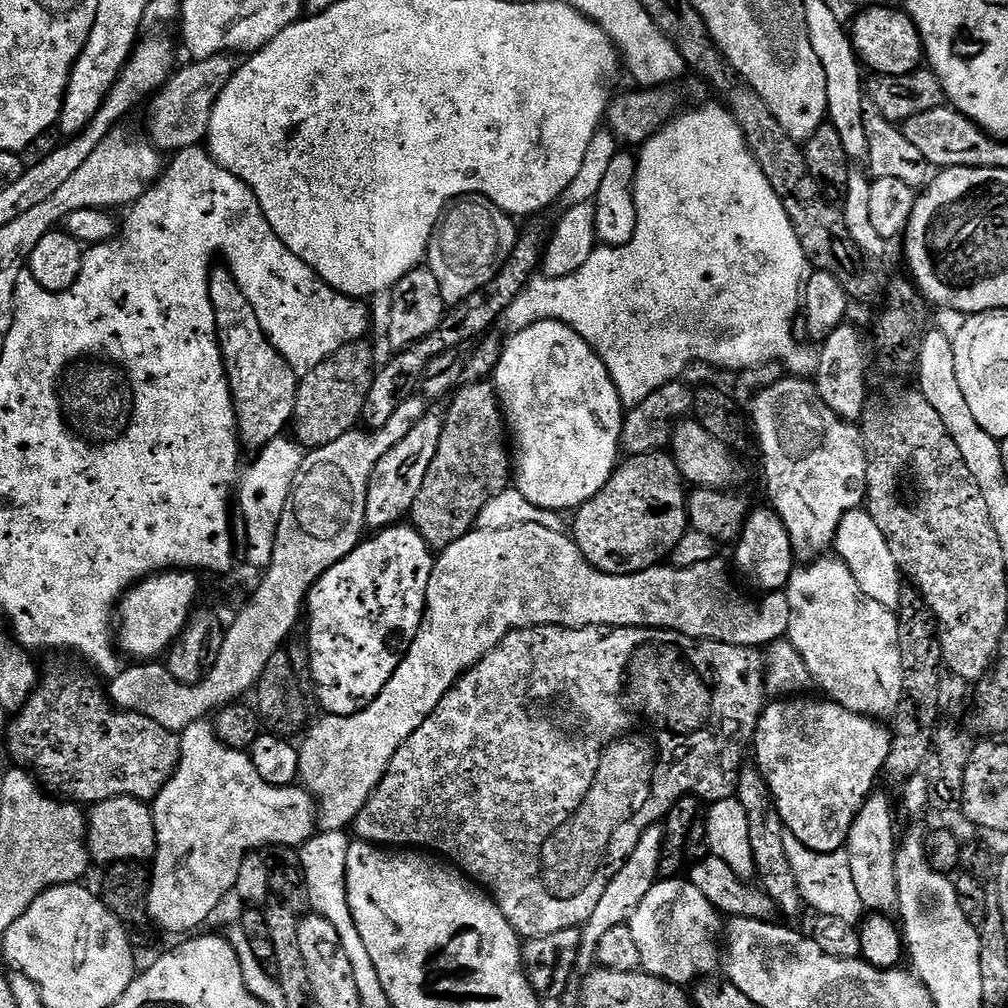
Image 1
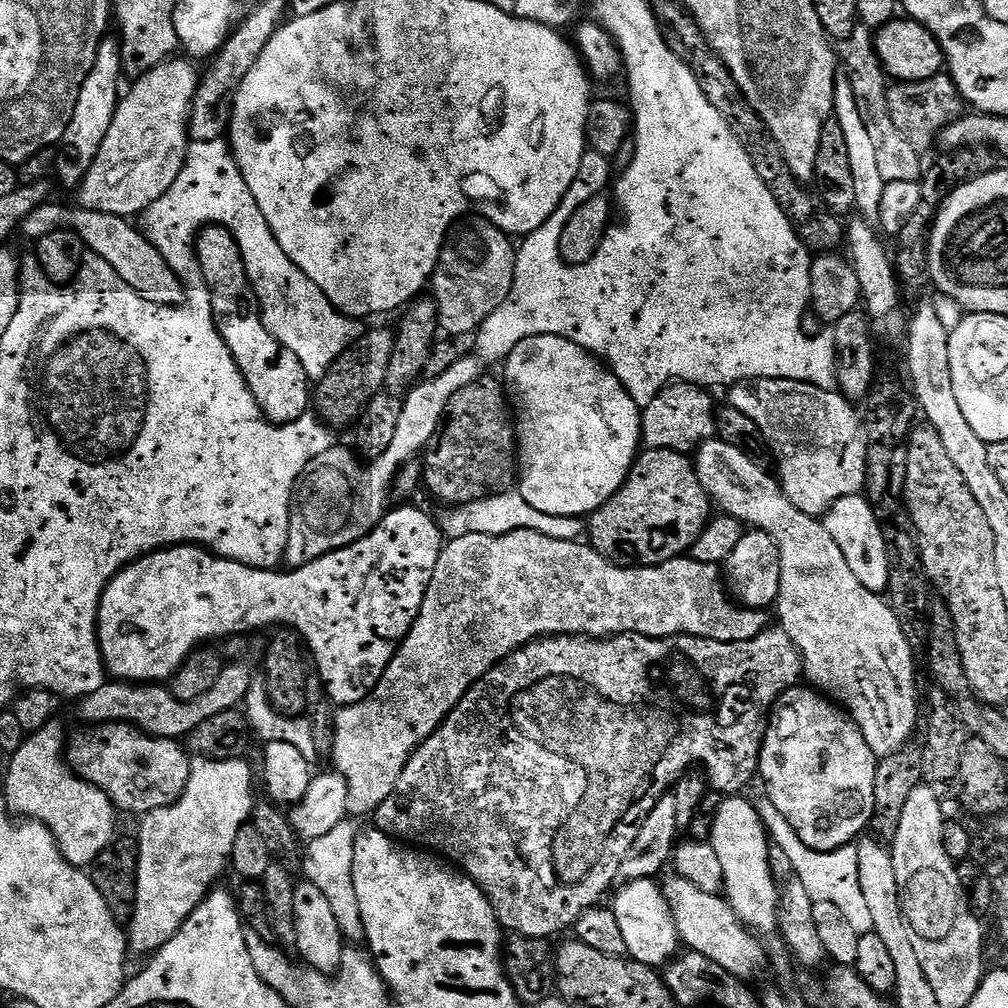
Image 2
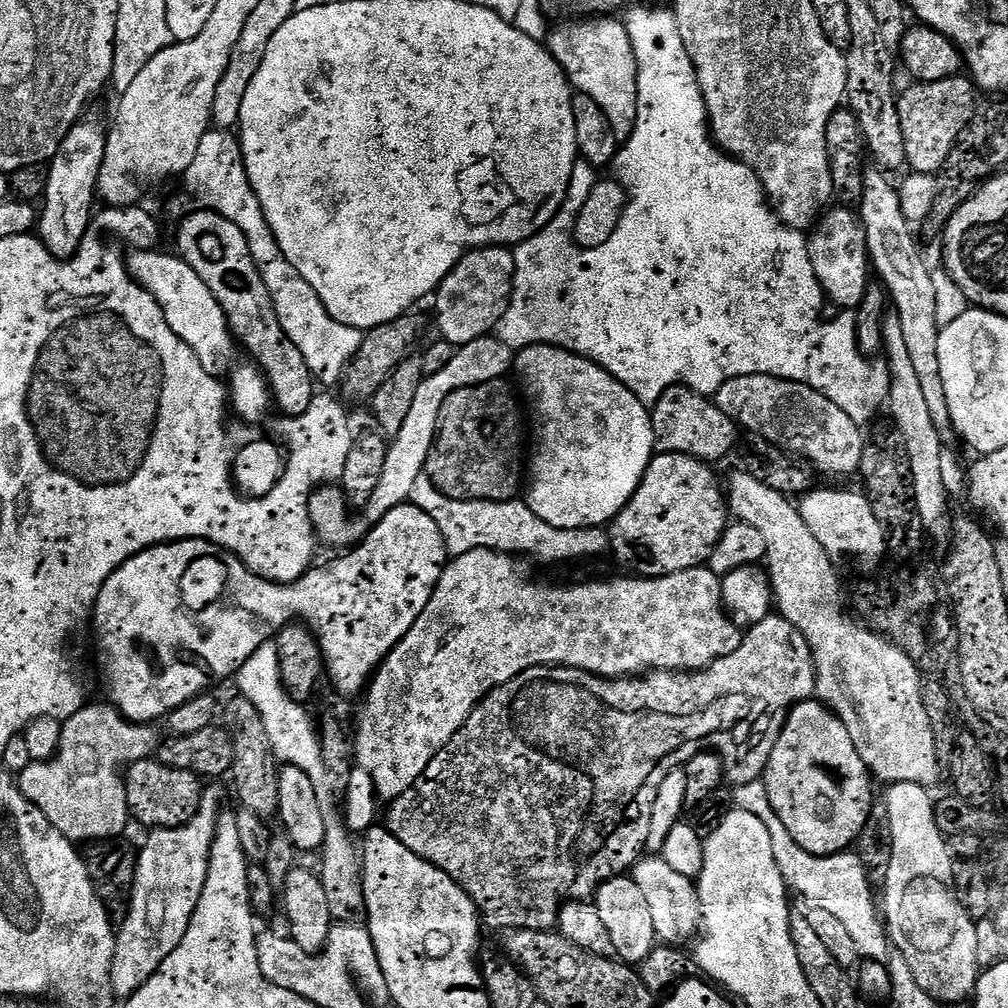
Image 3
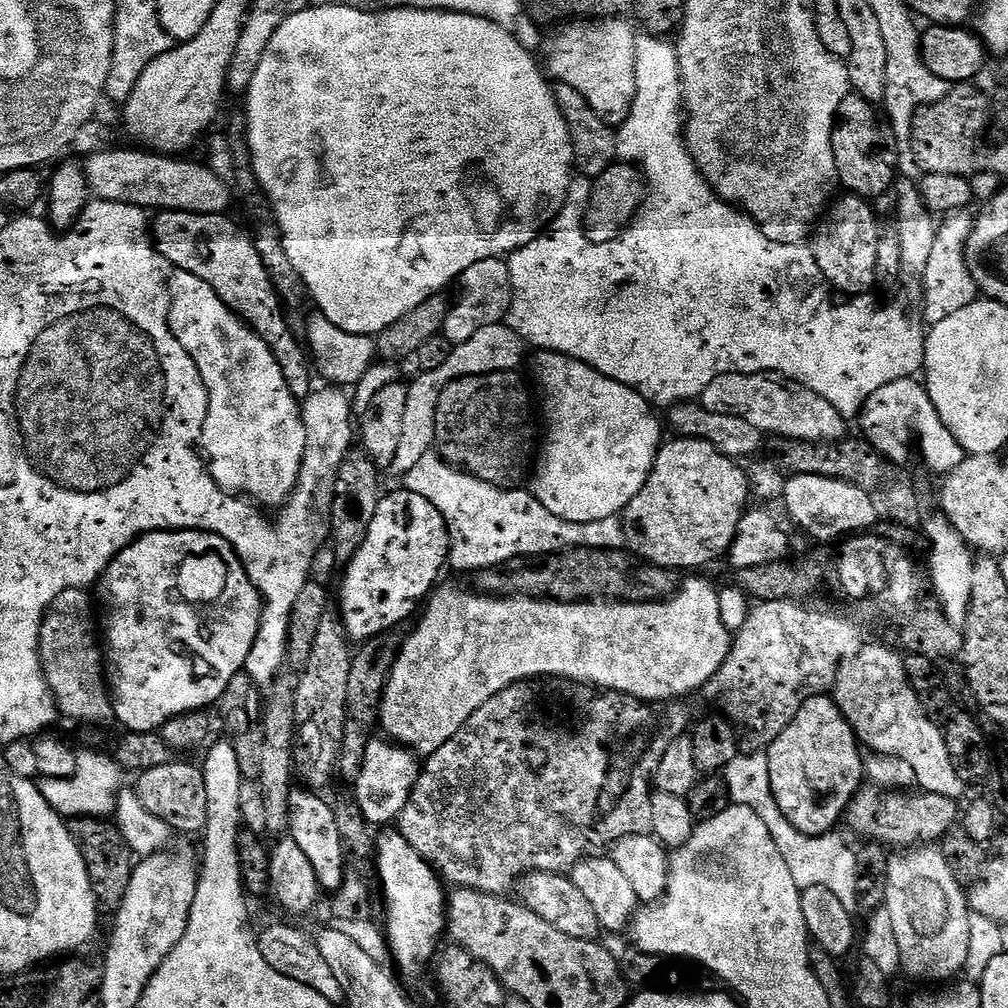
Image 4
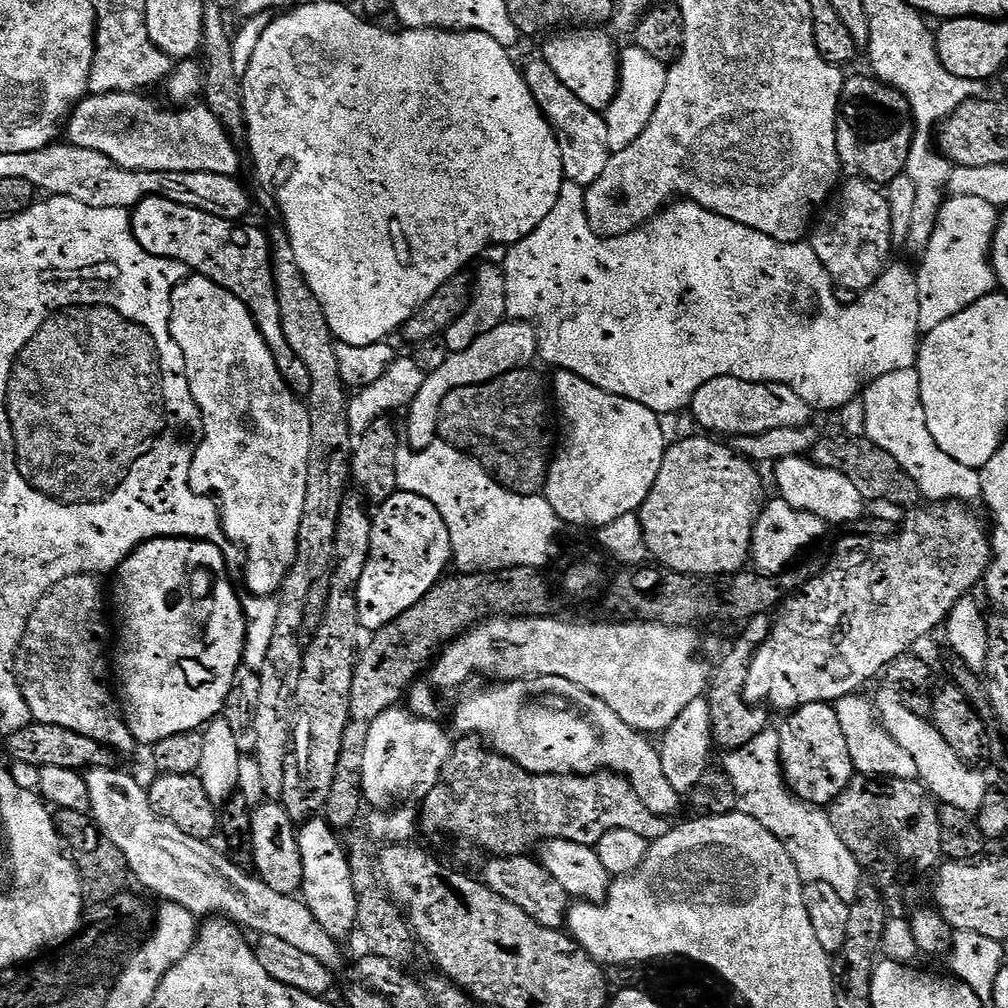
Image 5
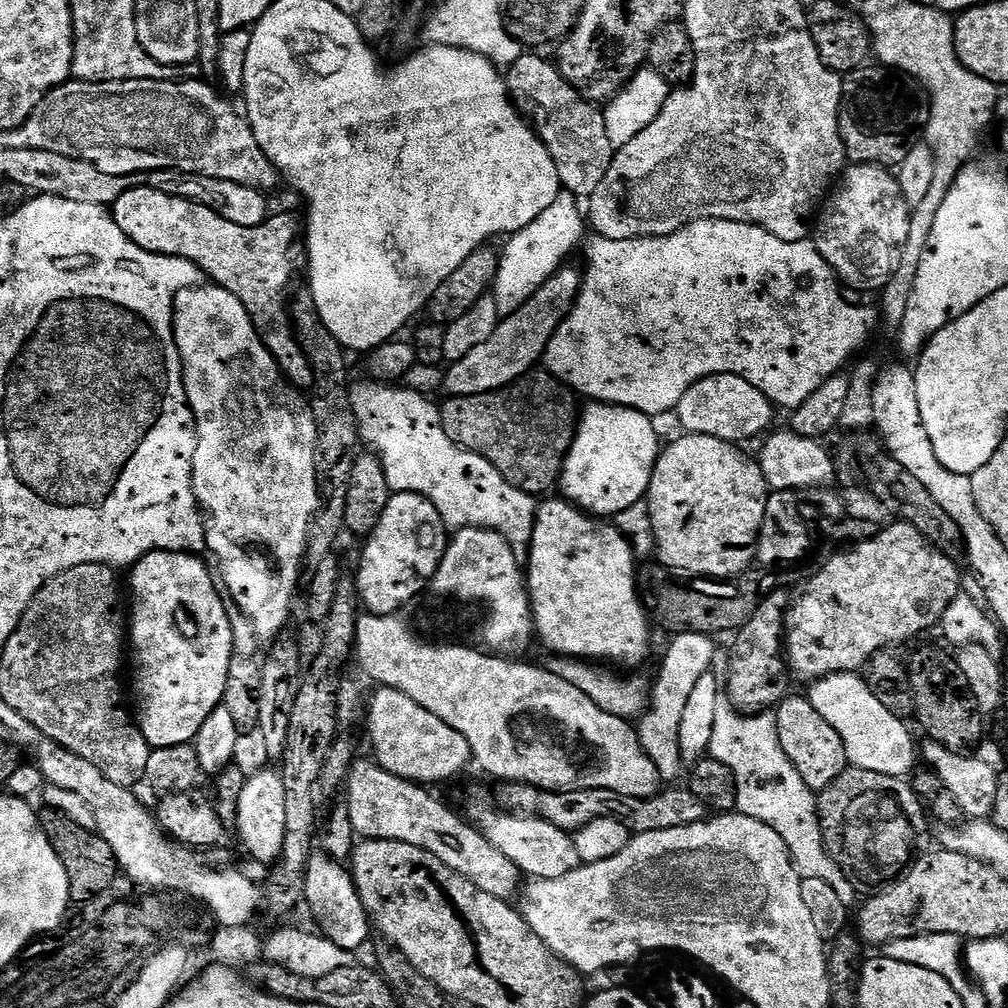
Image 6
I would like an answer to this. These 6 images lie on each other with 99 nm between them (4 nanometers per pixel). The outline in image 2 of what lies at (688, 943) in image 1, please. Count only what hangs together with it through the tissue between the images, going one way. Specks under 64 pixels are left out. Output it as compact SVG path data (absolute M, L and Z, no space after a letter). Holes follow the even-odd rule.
M651 879L625 883L610 907L618 920L618 930L622 932L627 955L647 968L659 969L677 955L681 943L676 924L672 921L672 912L664 901L664 893L654 884Z

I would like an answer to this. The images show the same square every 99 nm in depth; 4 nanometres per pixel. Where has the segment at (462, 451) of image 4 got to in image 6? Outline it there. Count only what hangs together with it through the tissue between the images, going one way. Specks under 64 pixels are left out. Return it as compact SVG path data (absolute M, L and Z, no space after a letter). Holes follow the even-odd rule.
M533 370L522 374L510 386L502 386L498 390L490 390L486 394L470 394L469 396L448 396L445 404L439 405L440 425L446 434L459 448L478 454L489 460L518 490L540 498L551 488L560 483L560 471L564 468L564 460L576 437L578 423L577 393L560 382L557 376L551 376L547 370Z

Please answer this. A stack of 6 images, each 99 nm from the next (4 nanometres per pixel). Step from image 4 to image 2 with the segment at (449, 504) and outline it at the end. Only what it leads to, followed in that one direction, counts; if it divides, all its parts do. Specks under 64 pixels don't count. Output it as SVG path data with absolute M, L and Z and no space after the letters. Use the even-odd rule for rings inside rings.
M507 490L499 495L488 496L484 500L472 501L460 507L453 507L444 517L439 517L438 523L443 535L448 540L457 540L466 534L490 534L501 536L514 530L534 531L558 540L580 540L585 535L586 524L578 516L551 516L534 510L521 498L519 491Z

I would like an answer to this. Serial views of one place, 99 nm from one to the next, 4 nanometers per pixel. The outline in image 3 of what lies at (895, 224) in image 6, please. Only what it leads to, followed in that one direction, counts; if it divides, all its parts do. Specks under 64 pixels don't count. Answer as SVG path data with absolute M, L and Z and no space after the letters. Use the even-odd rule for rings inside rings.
M832 206L821 215L808 236L808 253L818 274L825 297L837 304L840 310L856 310L864 303L870 281L870 261L866 246L866 230L859 211L848 206Z

